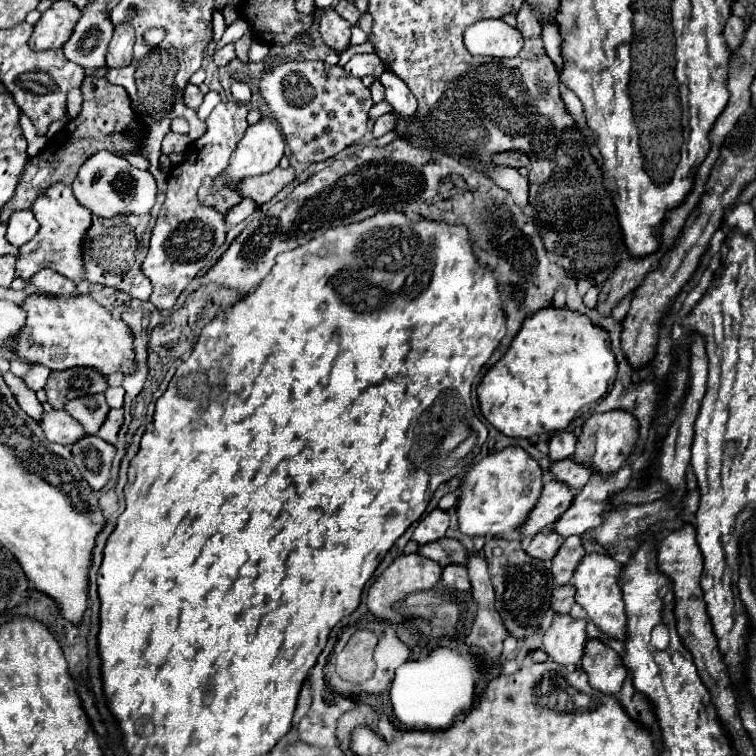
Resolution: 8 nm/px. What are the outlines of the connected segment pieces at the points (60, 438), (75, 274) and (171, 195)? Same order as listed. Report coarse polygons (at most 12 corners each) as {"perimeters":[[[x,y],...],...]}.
{"perimeters":[[[66,411],[44,413],[40,427],[60,445],[88,435]],[[54,183],[32,213],[40,229],[20,247],[16,277],[52,269],[82,281],[92,223],[70,185]],[[220,101],[168,175],[142,273],[172,309],[226,241],[224,213],[198,199],[248,127]]]}

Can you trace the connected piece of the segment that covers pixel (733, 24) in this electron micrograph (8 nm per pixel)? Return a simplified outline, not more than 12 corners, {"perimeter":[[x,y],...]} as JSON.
{"perimeter":[[732,15],[724,27],[724,39],[732,51],[744,41],[748,21]]}

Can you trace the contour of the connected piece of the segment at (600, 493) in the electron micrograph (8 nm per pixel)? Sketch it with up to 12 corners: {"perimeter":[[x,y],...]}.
{"perimeter":[[624,465],[608,479],[594,473],[554,523],[562,537],[598,527],[610,497],[632,481]]}

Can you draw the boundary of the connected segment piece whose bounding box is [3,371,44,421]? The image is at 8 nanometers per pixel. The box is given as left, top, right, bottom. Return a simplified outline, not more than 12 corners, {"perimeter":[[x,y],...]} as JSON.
{"perimeter":[[10,371],[3,374],[16,395],[18,405],[32,417],[40,419],[44,409],[32,389],[24,387],[20,377]]}

